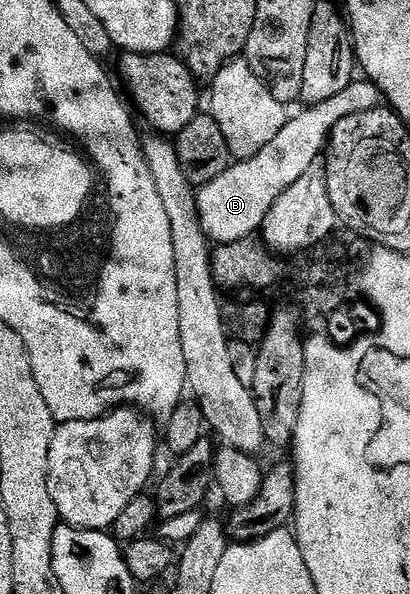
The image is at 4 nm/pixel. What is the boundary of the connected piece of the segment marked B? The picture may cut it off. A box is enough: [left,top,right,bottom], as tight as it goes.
[196,79,382,245]

